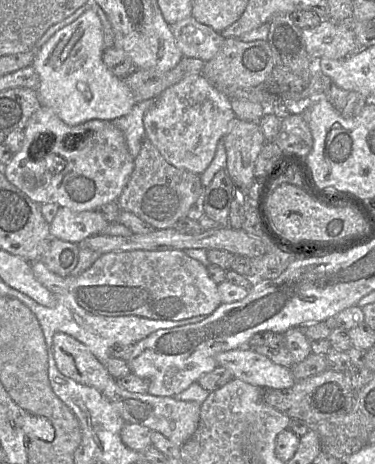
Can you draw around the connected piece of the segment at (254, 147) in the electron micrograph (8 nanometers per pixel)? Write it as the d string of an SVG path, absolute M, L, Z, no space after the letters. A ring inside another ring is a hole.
M235 119L223 140L229 176L235 187L249 190L258 155L266 142L260 124Z

